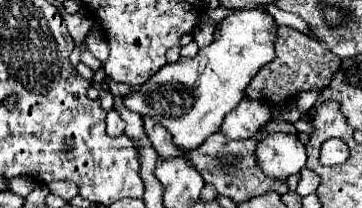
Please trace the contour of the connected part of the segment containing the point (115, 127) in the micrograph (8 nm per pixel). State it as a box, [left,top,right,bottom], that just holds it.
[105,109,125,137]

